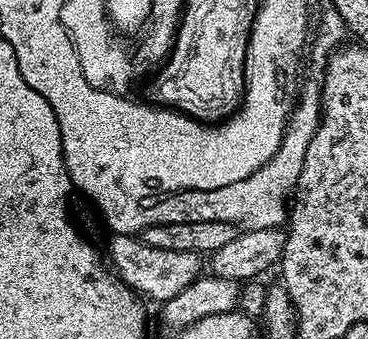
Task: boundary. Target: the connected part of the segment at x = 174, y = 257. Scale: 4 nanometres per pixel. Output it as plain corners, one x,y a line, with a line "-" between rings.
113,235
110,240
107,259
112,270
138,295
146,300
154,299
157,305
164,305
171,297
175,297
175,293
183,293
187,285
203,274
203,259
197,253
174,253
171,249
157,249
132,235

